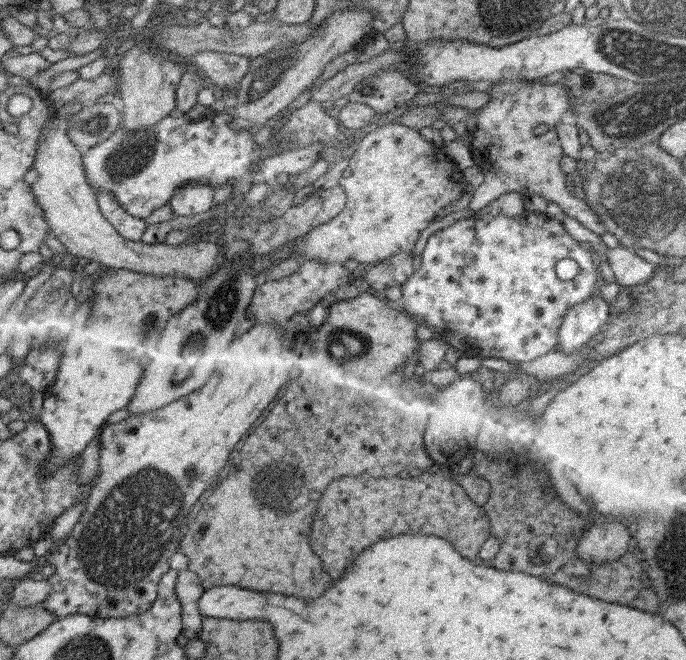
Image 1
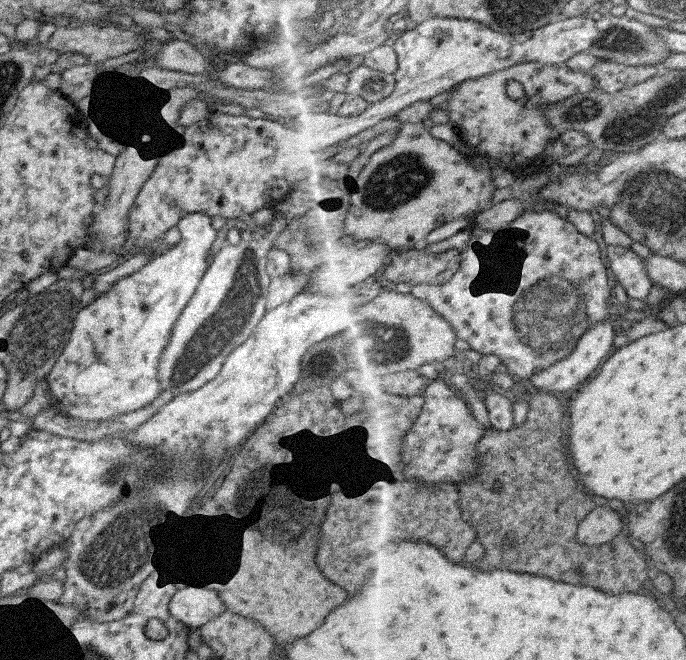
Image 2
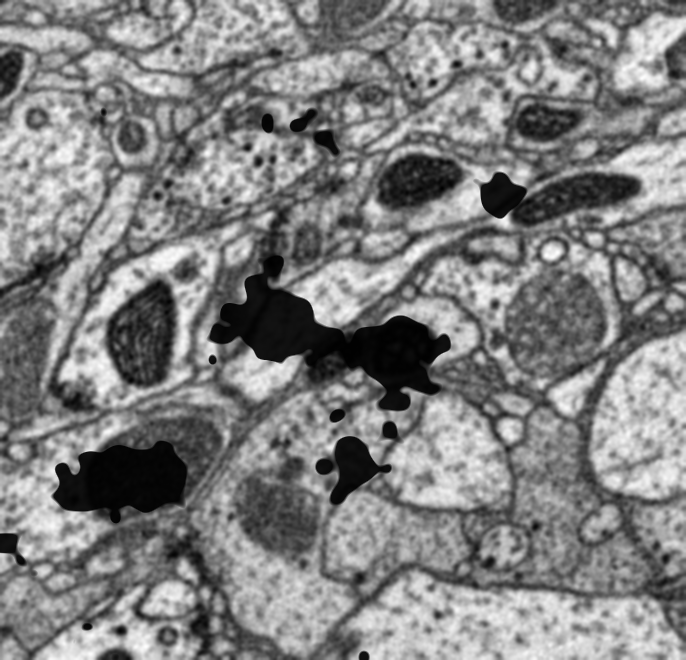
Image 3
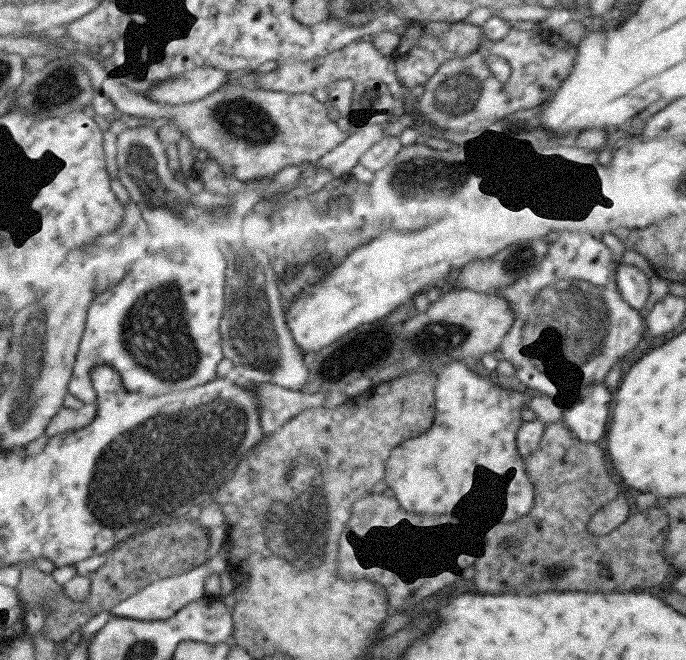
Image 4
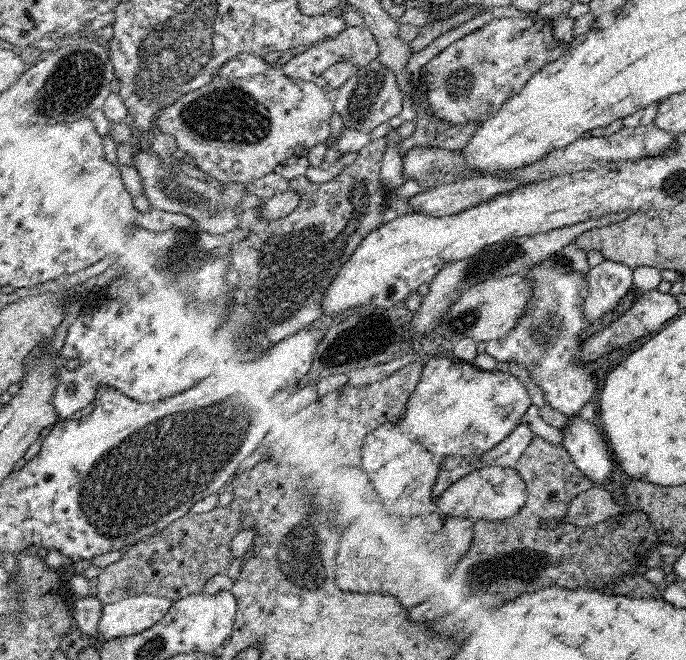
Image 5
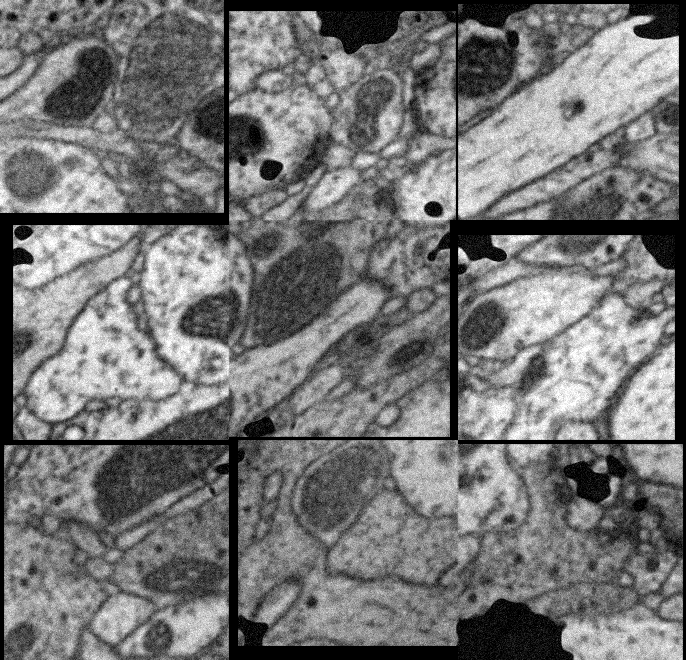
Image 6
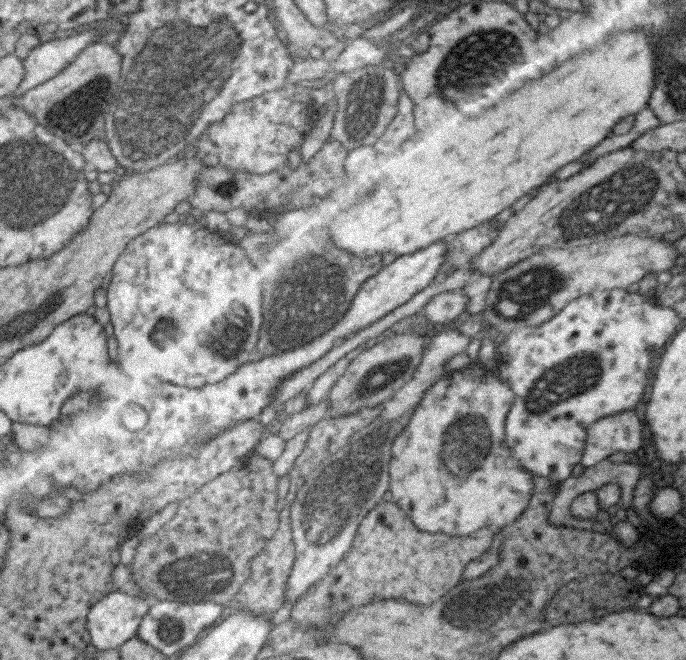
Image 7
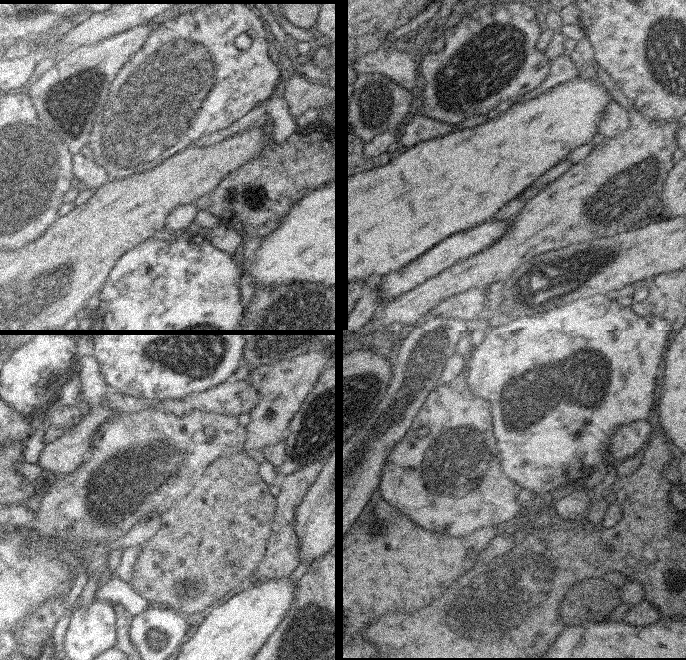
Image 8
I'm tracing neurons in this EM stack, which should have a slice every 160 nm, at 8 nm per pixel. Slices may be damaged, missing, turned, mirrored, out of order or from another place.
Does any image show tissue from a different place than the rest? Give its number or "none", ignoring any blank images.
none

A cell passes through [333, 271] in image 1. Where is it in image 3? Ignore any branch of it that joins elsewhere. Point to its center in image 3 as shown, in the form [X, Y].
[379, 245]

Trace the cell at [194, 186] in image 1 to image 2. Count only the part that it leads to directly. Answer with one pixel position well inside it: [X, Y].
[112, 368]

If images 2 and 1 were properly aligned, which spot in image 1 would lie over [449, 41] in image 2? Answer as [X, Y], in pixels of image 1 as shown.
[444, 45]

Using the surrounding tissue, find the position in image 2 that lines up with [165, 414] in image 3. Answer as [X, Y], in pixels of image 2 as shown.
[166, 420]

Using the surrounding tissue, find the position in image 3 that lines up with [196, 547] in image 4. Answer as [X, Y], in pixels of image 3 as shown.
[187, 548]

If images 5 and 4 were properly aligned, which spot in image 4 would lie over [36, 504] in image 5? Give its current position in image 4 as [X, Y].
[39, 497]

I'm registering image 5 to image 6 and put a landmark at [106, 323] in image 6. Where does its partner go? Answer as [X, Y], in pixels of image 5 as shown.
[101, 325]

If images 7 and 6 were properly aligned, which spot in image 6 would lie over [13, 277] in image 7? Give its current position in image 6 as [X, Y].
[30, 277]

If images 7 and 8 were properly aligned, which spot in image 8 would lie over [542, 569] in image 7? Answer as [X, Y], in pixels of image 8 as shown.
[536, 570]

